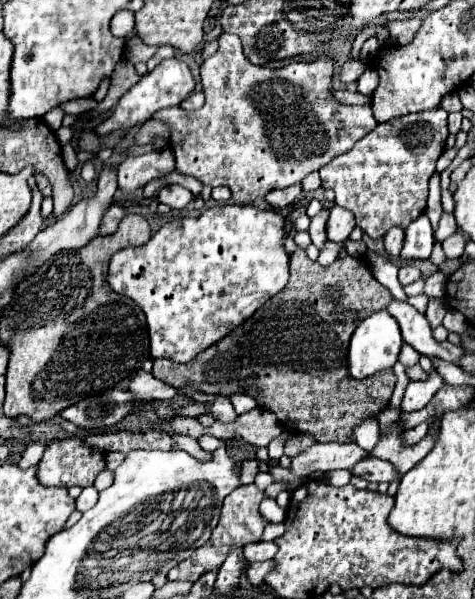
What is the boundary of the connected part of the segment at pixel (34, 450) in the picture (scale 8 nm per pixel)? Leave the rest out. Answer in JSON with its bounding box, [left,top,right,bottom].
[17,444,45,468]

